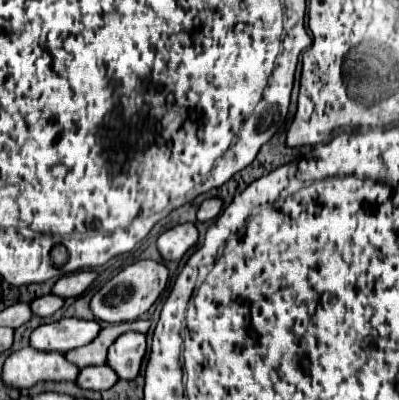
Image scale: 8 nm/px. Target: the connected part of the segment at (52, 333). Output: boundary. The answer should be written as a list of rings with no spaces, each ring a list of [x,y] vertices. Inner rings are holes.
[[[60,319],[56,323],[40,325],[30,335],[30,347],[38,351],[66,353],[70,349],[90,343],[100,331],[98,321],[84,319]]]

